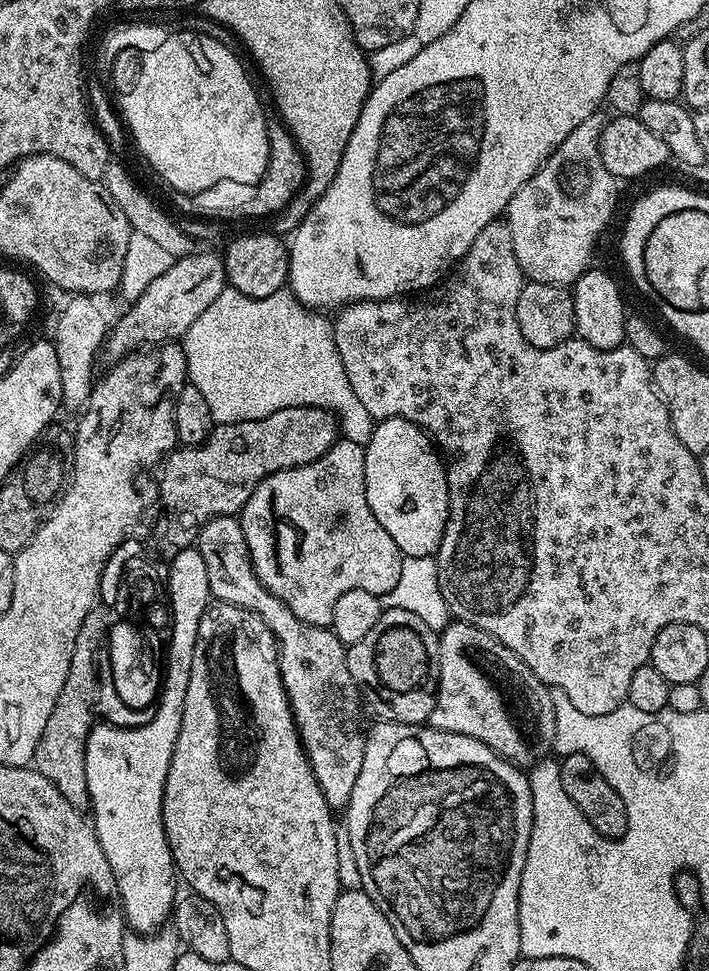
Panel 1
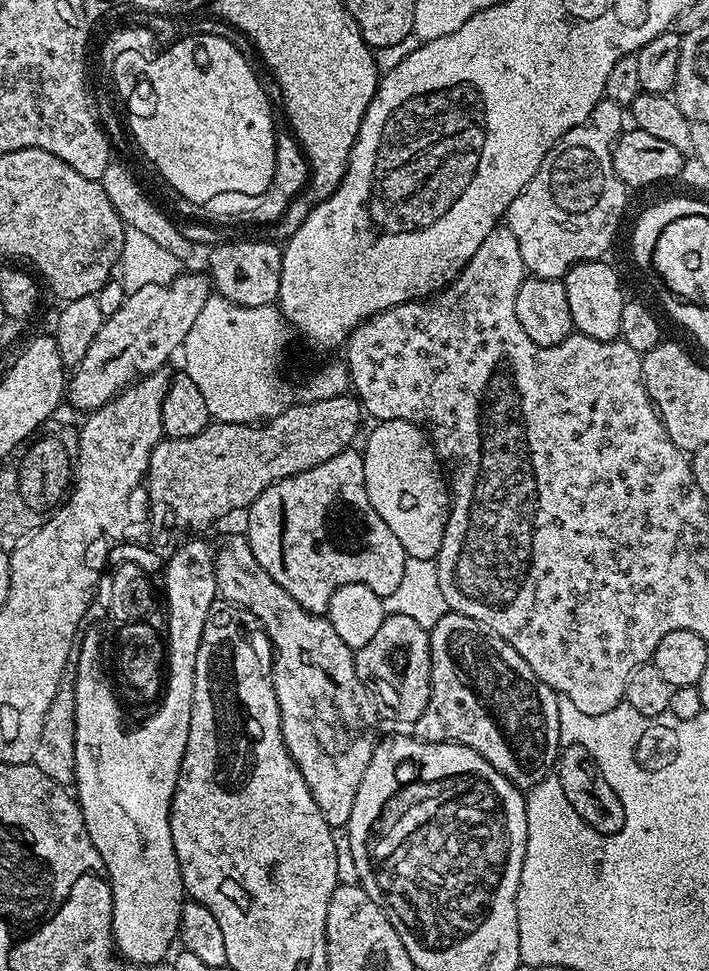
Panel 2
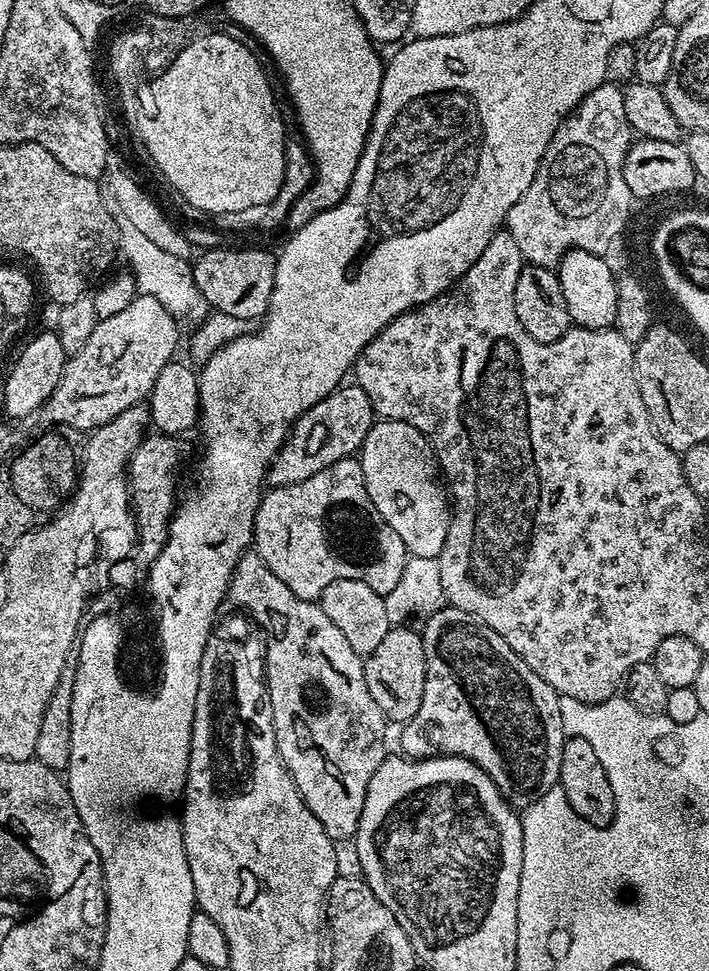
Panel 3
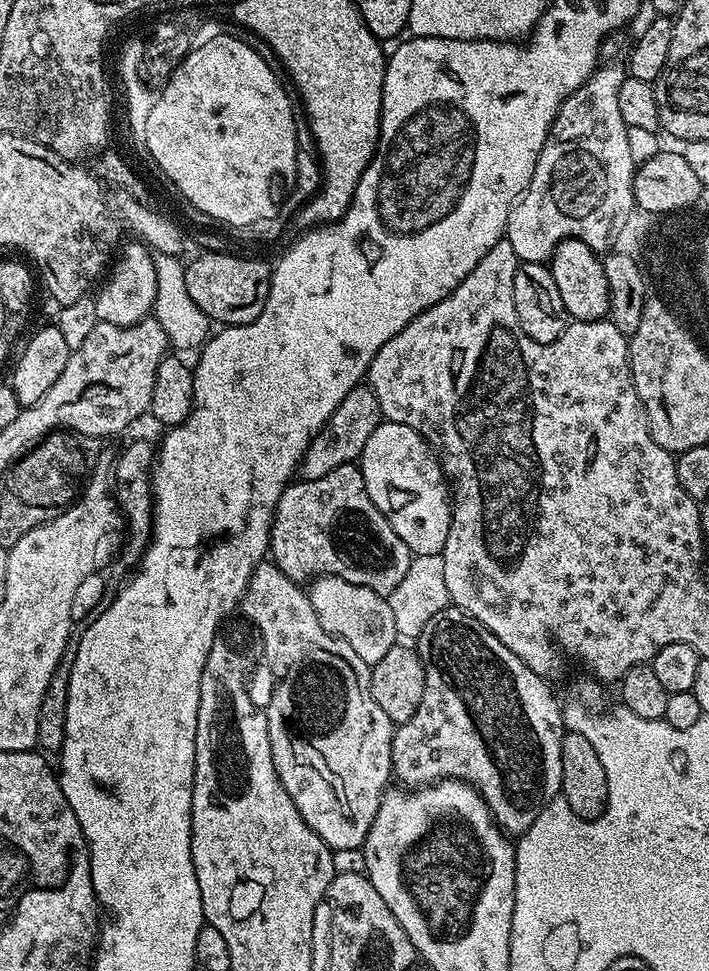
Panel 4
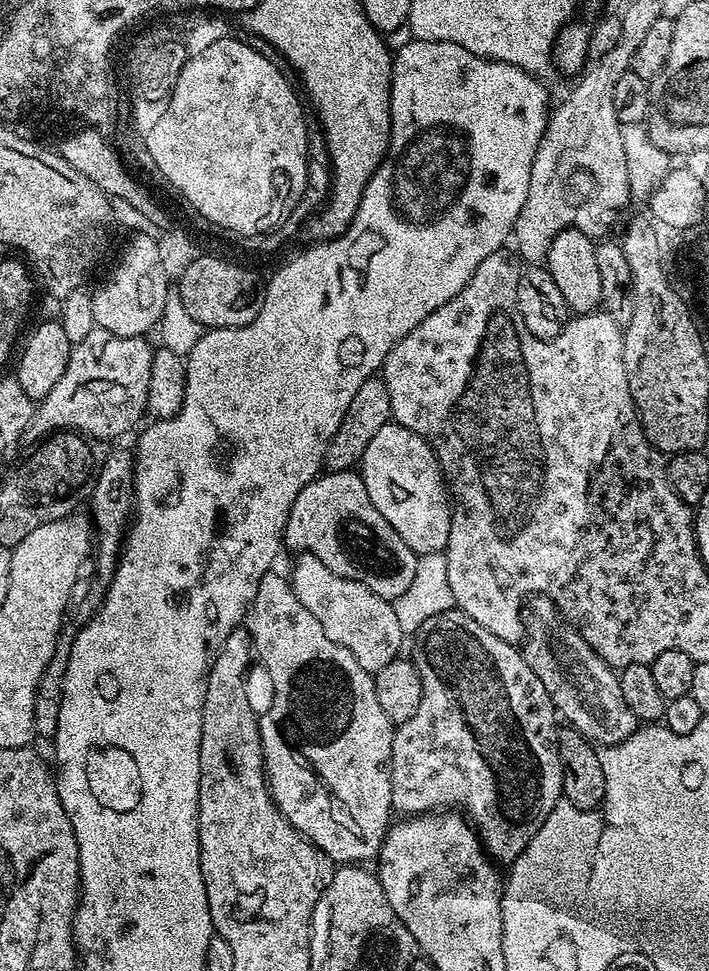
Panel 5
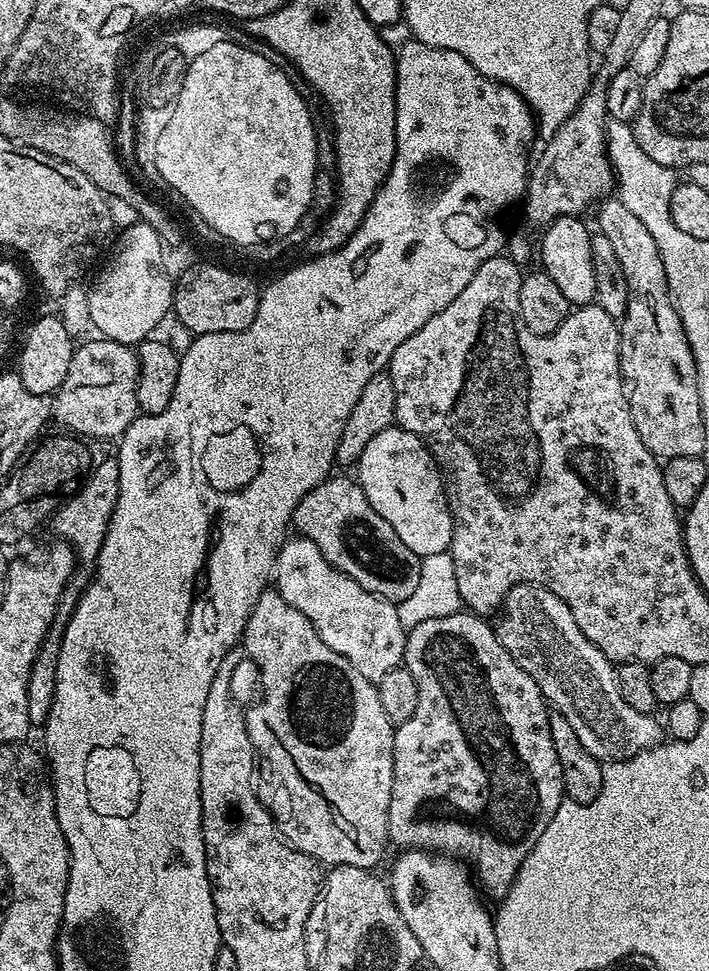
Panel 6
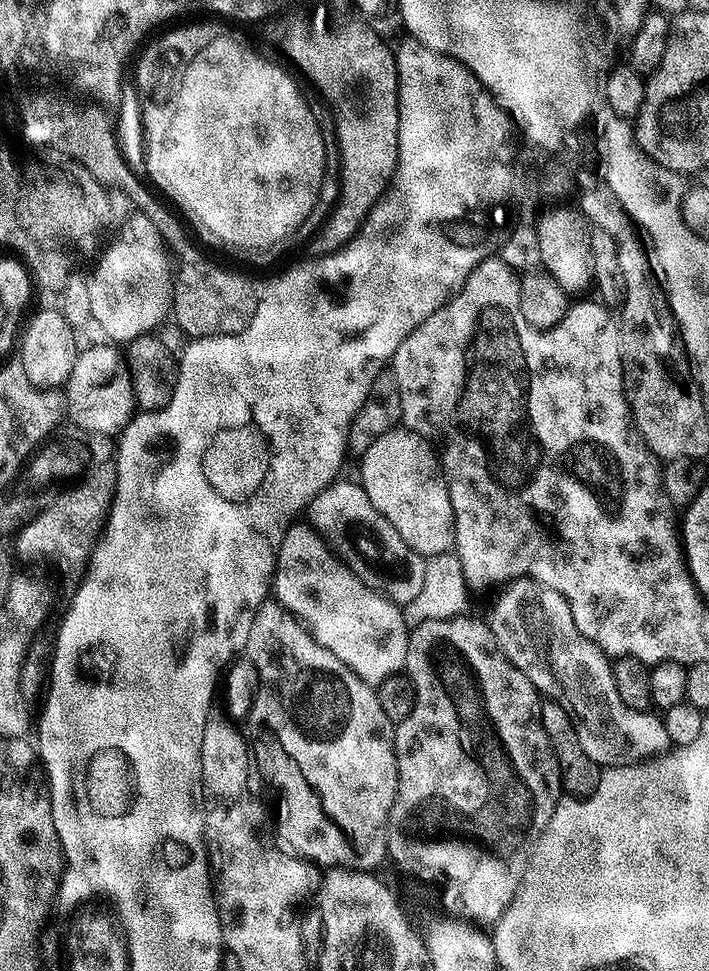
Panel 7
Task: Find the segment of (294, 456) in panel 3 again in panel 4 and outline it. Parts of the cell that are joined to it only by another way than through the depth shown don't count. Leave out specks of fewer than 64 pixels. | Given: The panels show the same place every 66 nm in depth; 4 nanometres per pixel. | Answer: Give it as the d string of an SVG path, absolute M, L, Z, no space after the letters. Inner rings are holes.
M357 386L342 398L338 410L330 417L324 429L310 442L298 469L305 480L322 478L322 474L330 474L330 470L338 470L343 464L356 464L359 461L370 434L382 423L378 398L367 386Z

